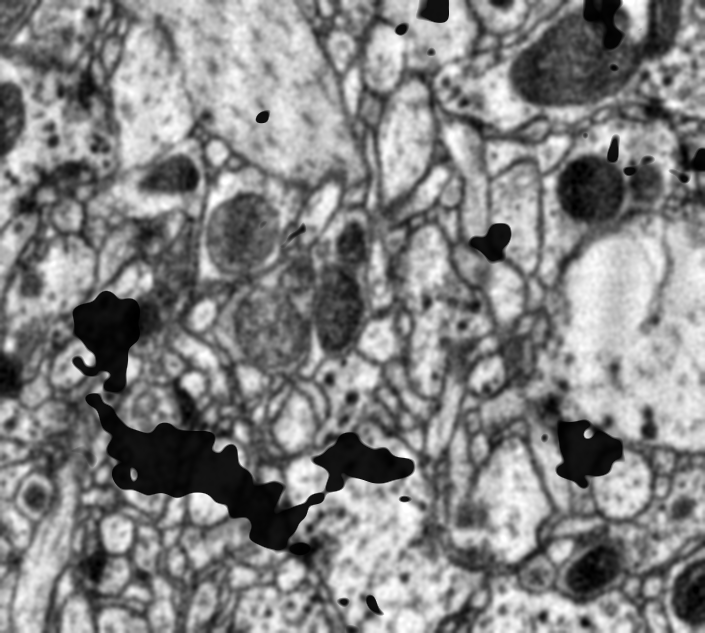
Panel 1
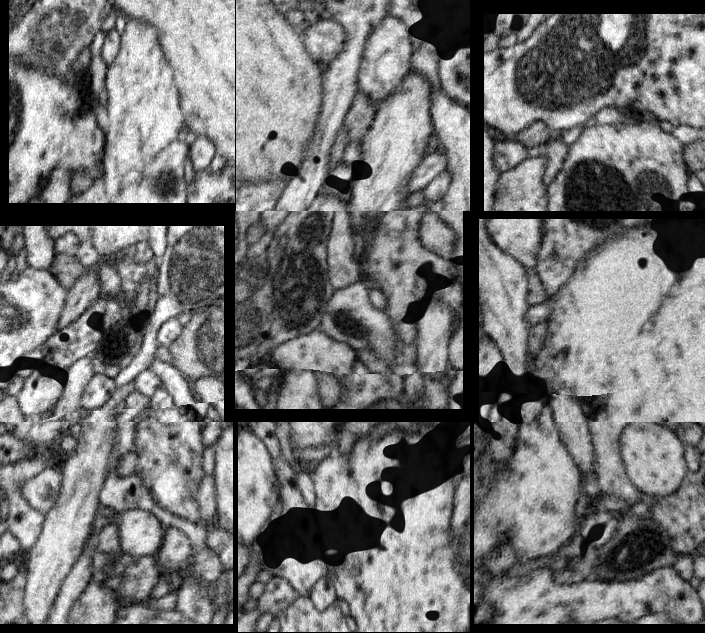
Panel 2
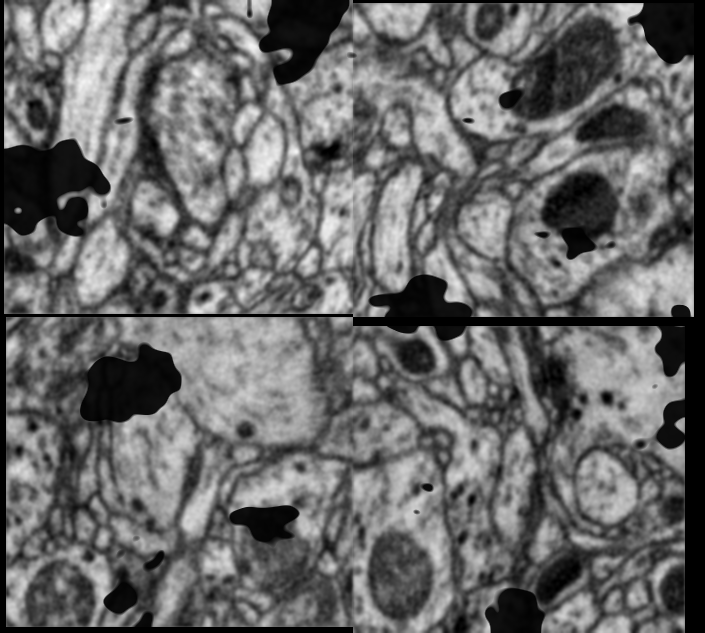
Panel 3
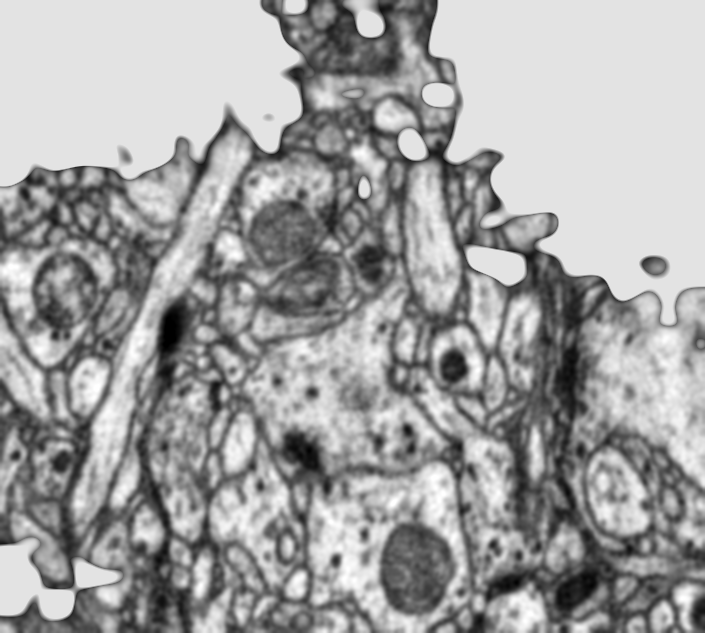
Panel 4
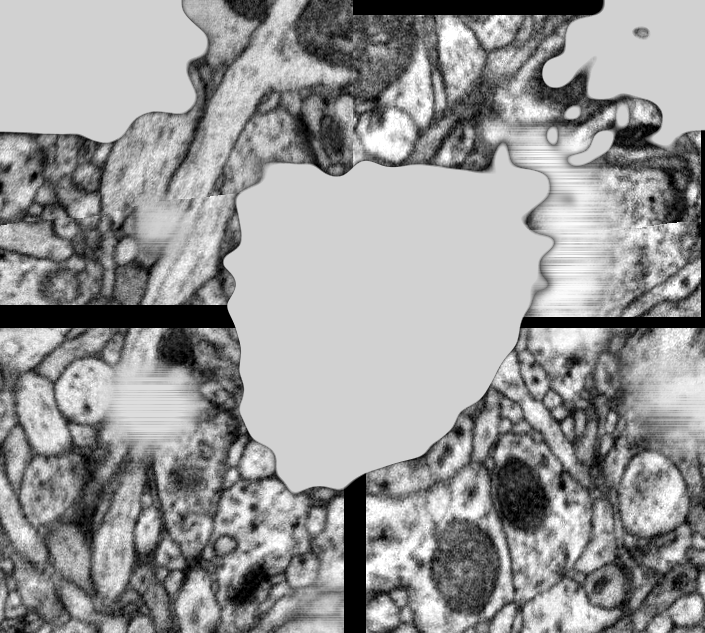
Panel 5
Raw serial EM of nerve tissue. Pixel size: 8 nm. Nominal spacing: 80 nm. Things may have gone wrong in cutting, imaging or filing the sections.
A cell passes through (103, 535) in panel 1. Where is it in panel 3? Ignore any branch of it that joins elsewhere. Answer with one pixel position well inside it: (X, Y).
(156, 213)

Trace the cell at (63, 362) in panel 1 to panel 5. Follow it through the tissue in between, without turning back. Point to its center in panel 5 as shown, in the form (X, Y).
(86, 390)

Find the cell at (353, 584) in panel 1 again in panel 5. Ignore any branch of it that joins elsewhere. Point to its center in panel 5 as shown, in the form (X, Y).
(451, 551)

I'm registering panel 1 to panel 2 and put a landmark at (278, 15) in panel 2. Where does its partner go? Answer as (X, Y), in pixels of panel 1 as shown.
(302, 16)

